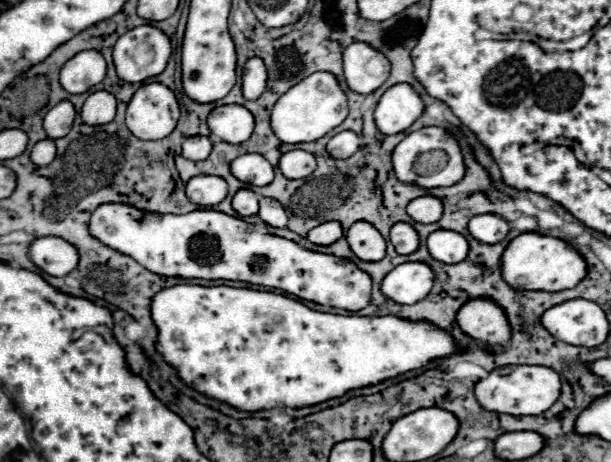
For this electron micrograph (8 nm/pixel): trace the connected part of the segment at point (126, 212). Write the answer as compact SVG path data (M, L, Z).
M106 203L92 213L90 235L164 277L244 281L348 311L358 311L370 301L372 281L352 261L308 251L284 237L248 231L246 221L212 209L198 209L186 215L160 215L122 203Z

